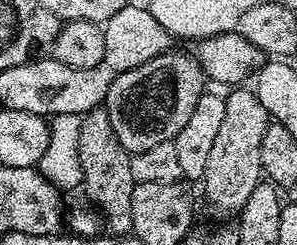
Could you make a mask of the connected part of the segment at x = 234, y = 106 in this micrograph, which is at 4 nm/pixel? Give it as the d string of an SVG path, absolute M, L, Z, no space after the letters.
M235 88L226 95L225 117L217 132L213 149L209 152L209 164L201 179L203 194L213 209L235 216L243 209L245 200L253 196L253 188L257 188L257 184L264 177L261 139L265 137L268 124L269 117L254 89Z

